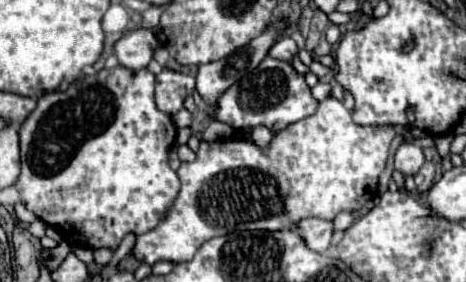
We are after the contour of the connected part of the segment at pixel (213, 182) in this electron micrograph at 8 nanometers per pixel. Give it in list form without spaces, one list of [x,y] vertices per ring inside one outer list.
[[[328,97],[318,105],[318,111],[312,117],[306,117],[276,133],[268,149],[260,149],[252,141],[244,139],[226,139],[214,143],[202,141],[196,161],[182,163],[178,169],[182,187],[176,201],[168,207],[168,213],[164,213],[156,229],[136,237],[132,255],[148,265],[154,265],[156,261],[182,263],[190,261],[208,239],[218,235],[246,229],[294,229],[304,217],[330,221],[344,209],[360,209],[378,193],[378,175],[384,171],[394,135],[396,131],[392,125],[356,125],[352,121],[352,113],[338,99]]]

